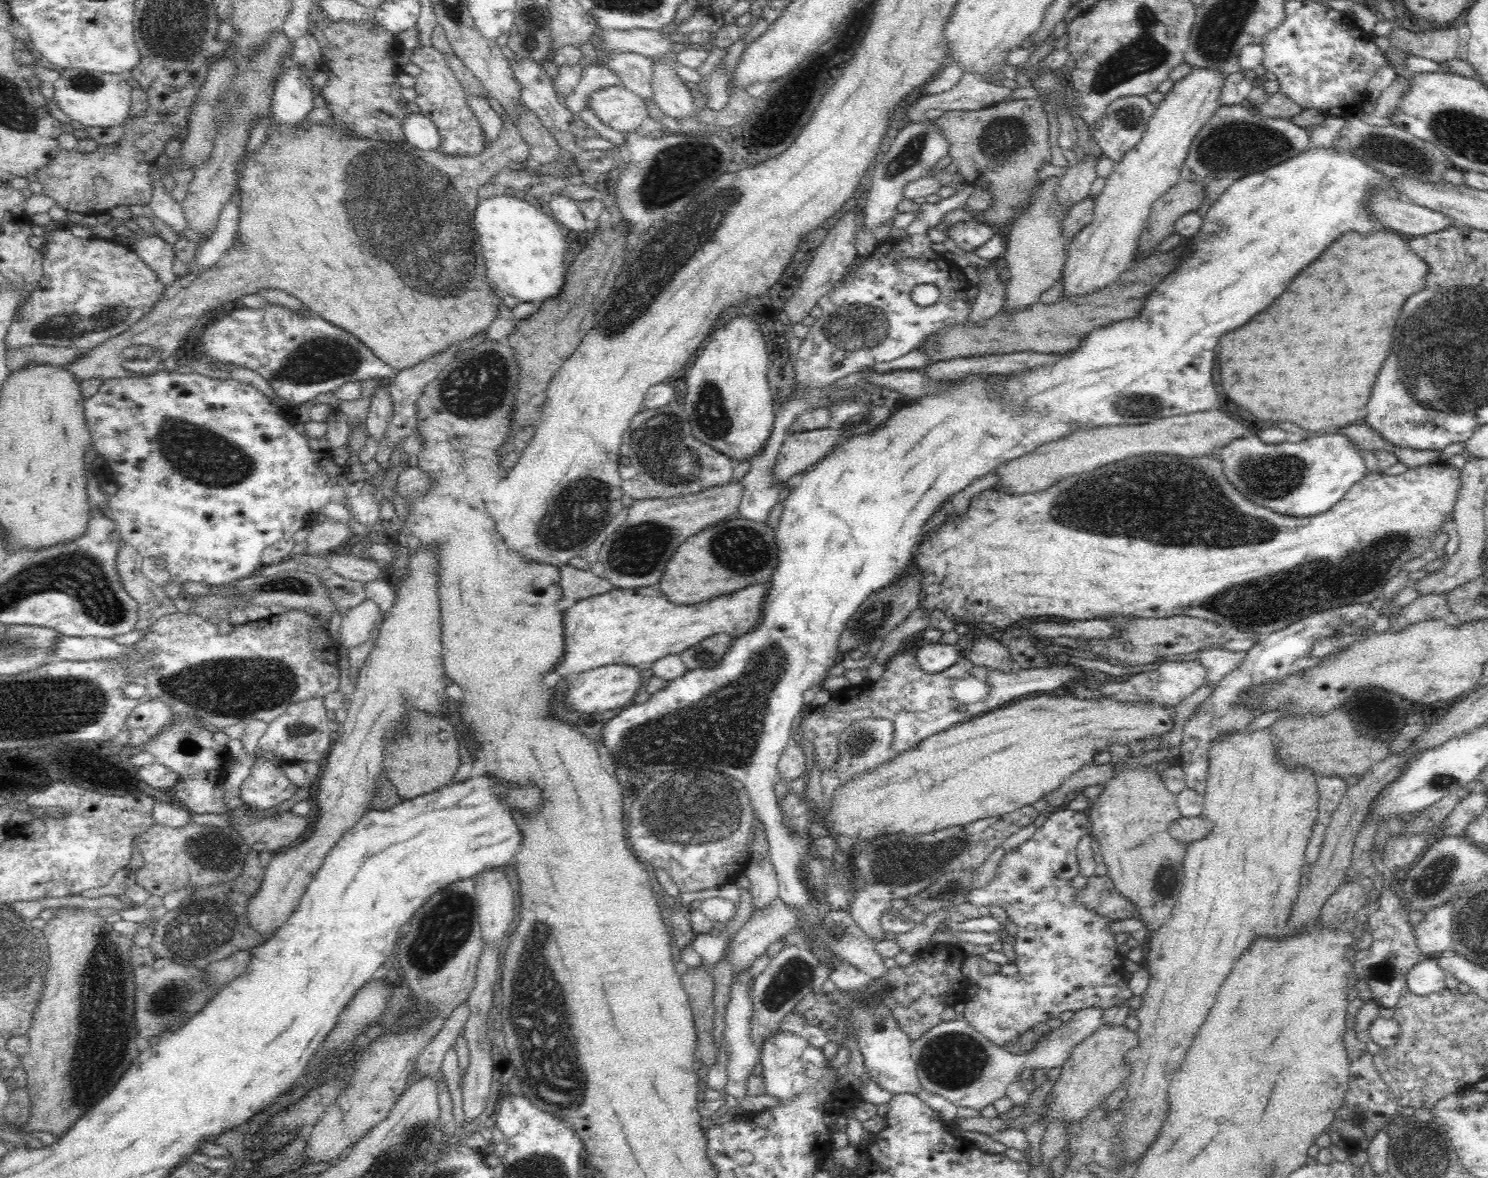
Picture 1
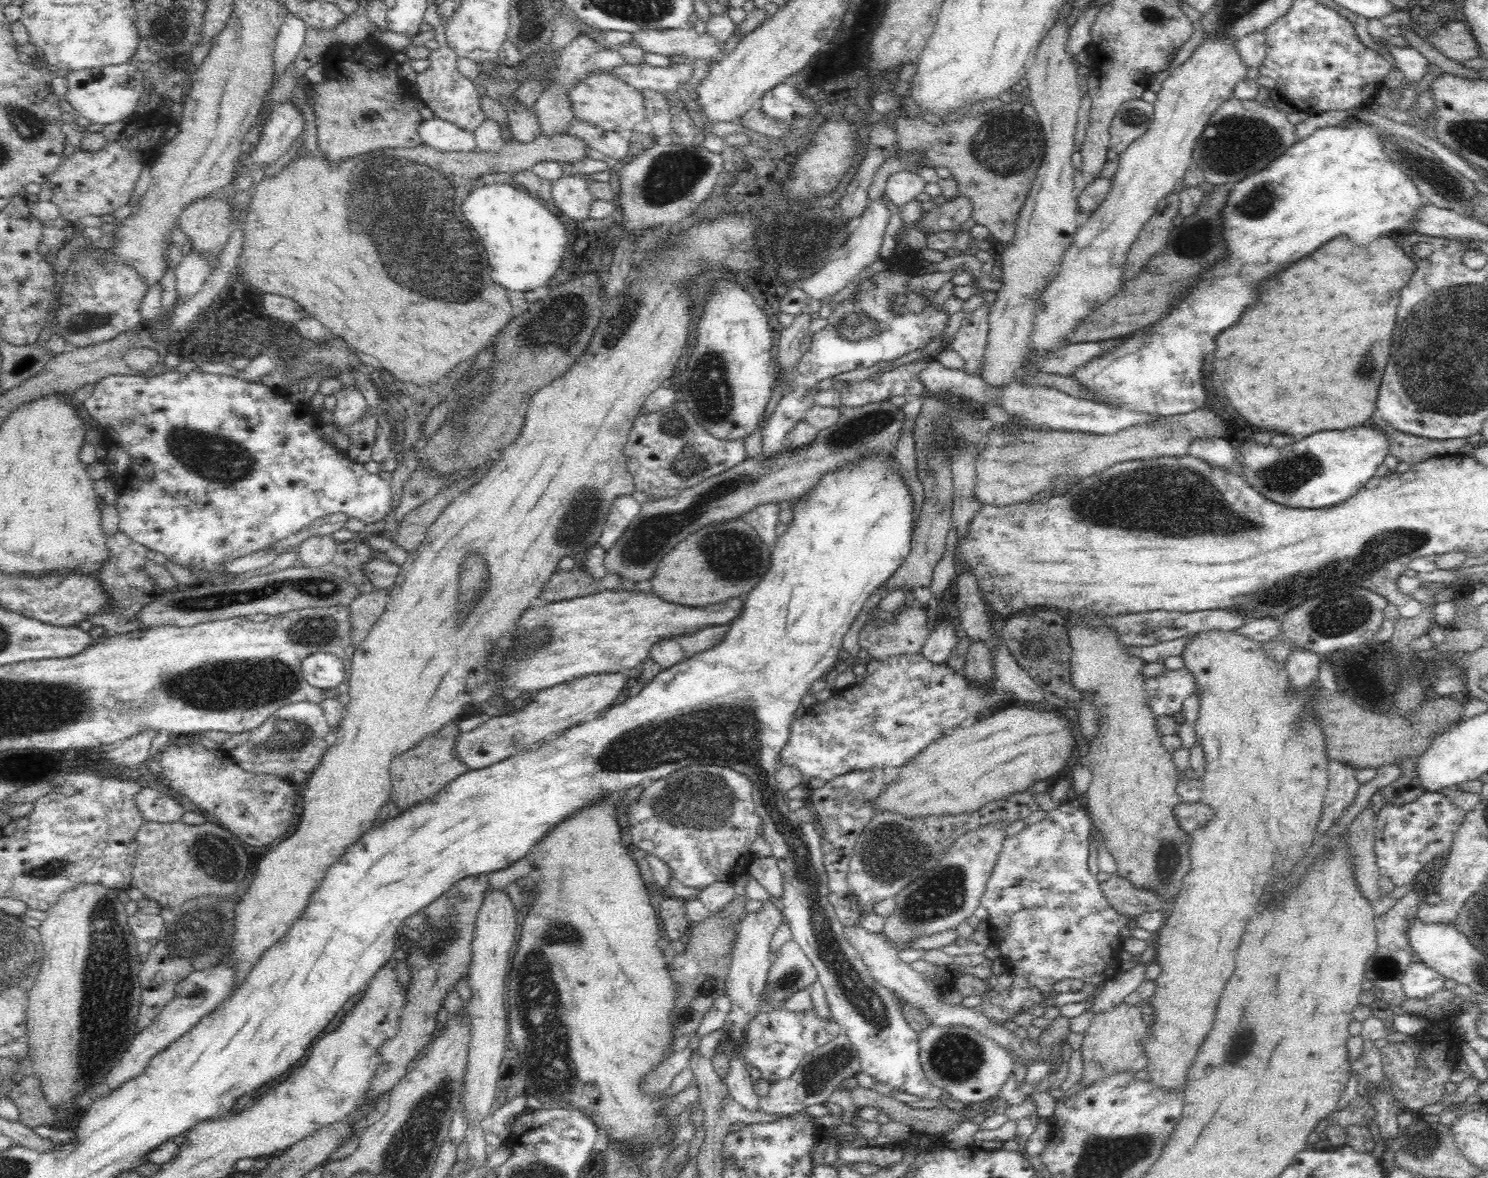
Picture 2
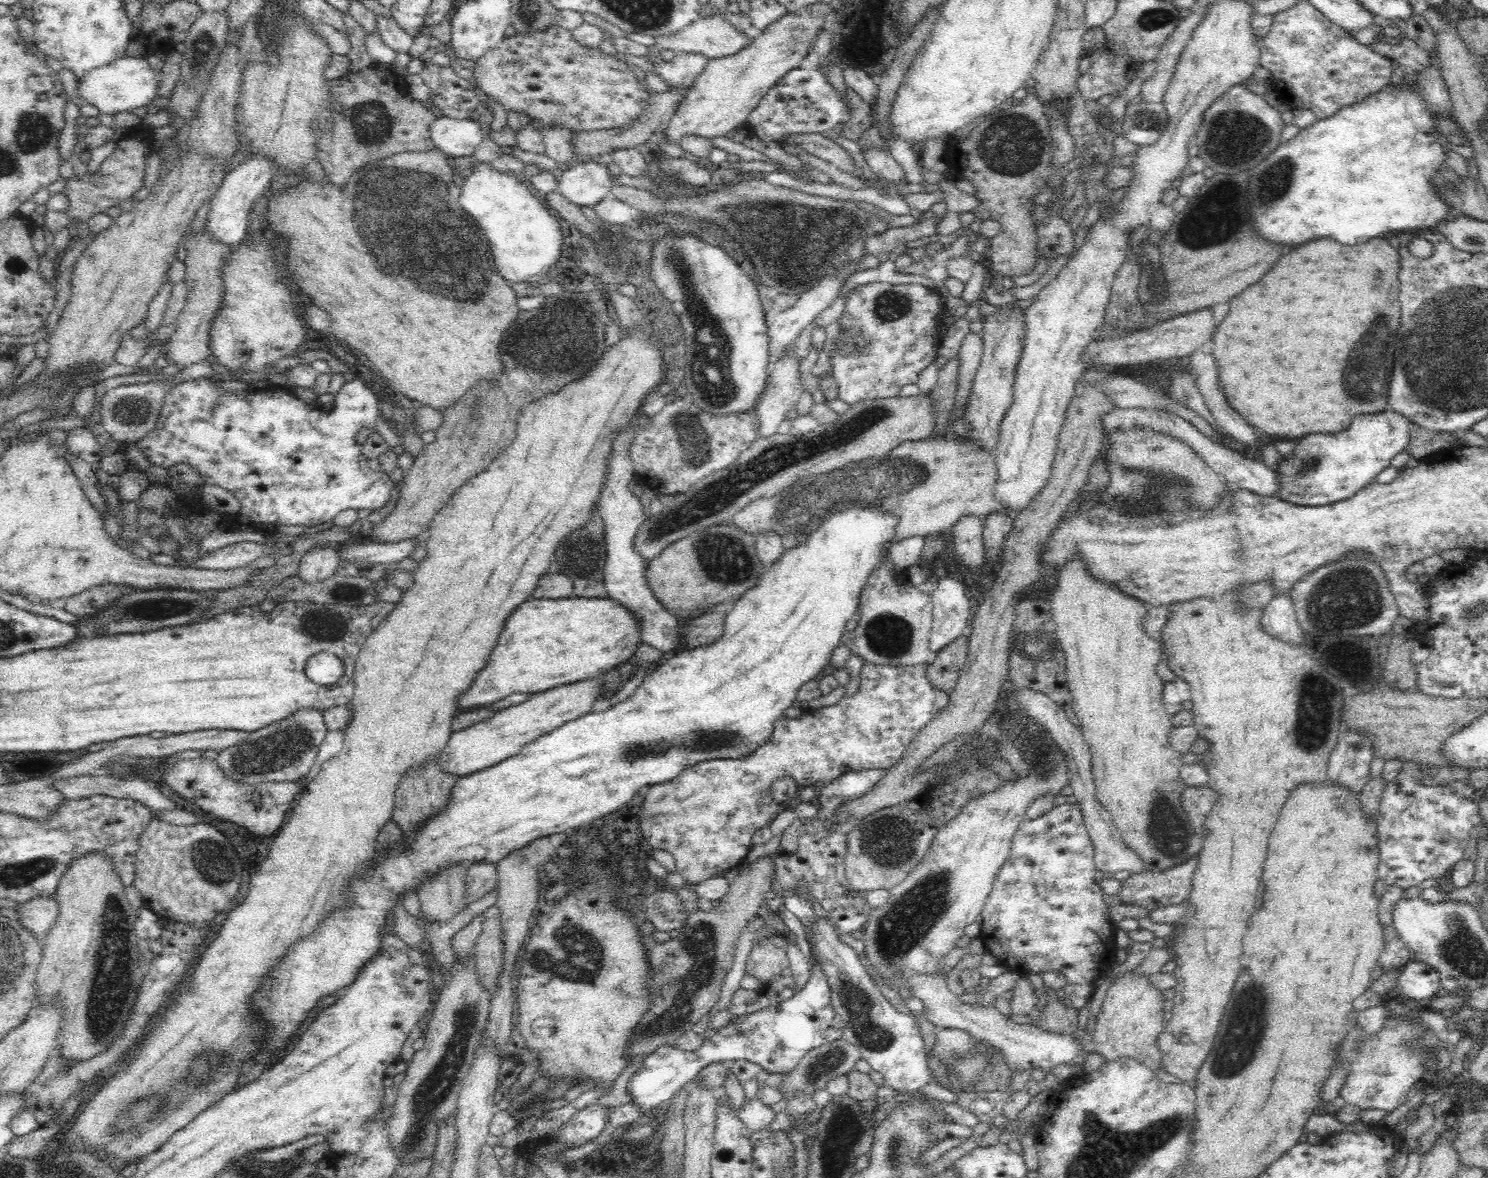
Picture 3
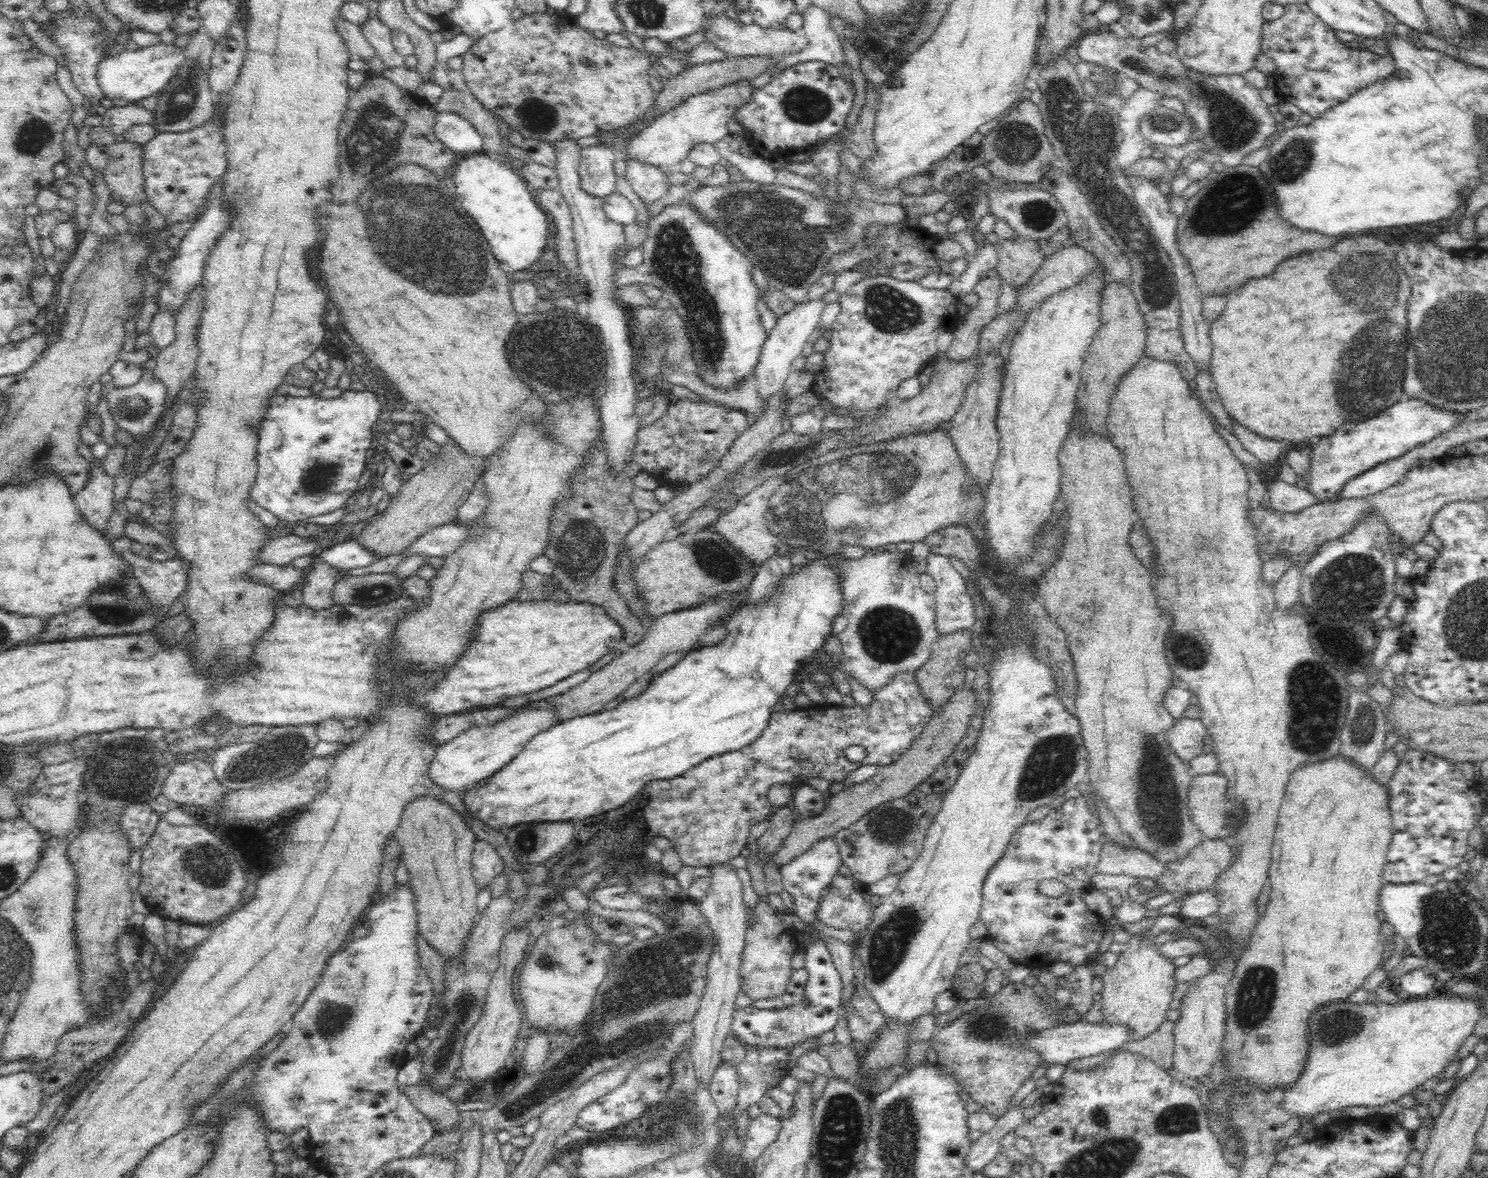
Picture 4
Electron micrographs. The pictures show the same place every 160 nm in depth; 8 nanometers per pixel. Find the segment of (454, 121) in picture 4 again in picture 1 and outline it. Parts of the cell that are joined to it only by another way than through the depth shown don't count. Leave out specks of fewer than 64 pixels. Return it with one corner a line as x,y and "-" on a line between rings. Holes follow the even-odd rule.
410,113
403,121
407,143
417,146
420,150
439,150
444,141
433,120
420,113

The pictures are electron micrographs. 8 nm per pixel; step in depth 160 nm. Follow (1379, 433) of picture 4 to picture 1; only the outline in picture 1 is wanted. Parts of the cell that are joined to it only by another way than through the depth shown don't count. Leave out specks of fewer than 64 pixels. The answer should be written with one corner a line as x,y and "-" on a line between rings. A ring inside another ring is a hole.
1336,431
1312,434
1297,443
1266,444
1256,436
1238,438
1219,451
1226,478
1252,502
1288,516
1316,516
1340,502
1347,490
1368,474
1361,450

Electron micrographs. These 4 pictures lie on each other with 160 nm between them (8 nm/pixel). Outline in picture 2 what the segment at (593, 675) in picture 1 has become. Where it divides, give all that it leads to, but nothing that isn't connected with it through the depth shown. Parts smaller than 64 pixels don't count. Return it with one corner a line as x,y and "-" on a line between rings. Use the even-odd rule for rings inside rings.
623,672
604,673
584,676
540,690
532,694
522,708
509,714
491,717
472,730
461,732
452,751
468,770
478,770
496,764
528,748
532,743
542,741
549,734
564,731
596,716
600,710
607,710
611,701
622,692
627,680
628,676

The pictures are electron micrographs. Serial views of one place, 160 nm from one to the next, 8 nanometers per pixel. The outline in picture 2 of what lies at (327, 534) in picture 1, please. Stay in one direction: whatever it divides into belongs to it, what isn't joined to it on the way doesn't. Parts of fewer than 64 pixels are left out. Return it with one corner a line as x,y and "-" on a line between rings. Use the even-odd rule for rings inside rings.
330,535
308,537
296,549
298,560
302,562
304,568
320,570
322,566
334,560
337,543

